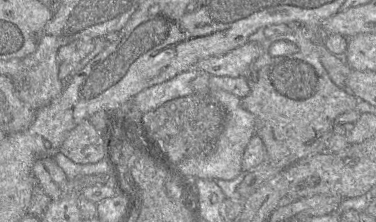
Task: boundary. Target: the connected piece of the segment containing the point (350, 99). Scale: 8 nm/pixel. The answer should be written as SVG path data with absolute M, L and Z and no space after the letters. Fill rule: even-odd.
M304 25L293 31L293 34L264 40L261 54L243 74L250 93L241 99L241 106L257 118L256 133L262 139L266 151L264 161L245 172L243 181L237 187L243 199L293 163L327 152L326 146L333 134L335 119L356 108L358 99L347 89L336 86L320 61L317 43L323 41L324 35ZM279 42L292 42L297 46L297 52L272 55L272 46Z

